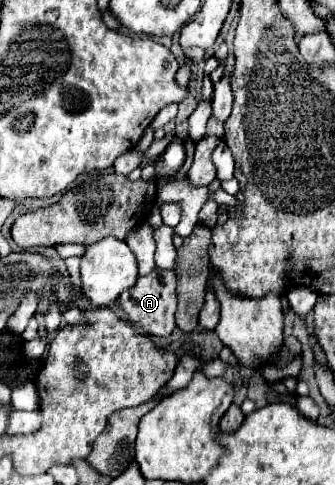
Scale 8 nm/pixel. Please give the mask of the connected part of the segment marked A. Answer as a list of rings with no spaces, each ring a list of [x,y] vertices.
[[[157,268],[155,272],[141,276],[137,284],[123,292],[117,300],[119,308],[127,312],[129,322],[139,326],[149,336],[169,336],[175,328],[175,310],[177,310],[177,292],[175,292],[175,274],[169,270]]]

